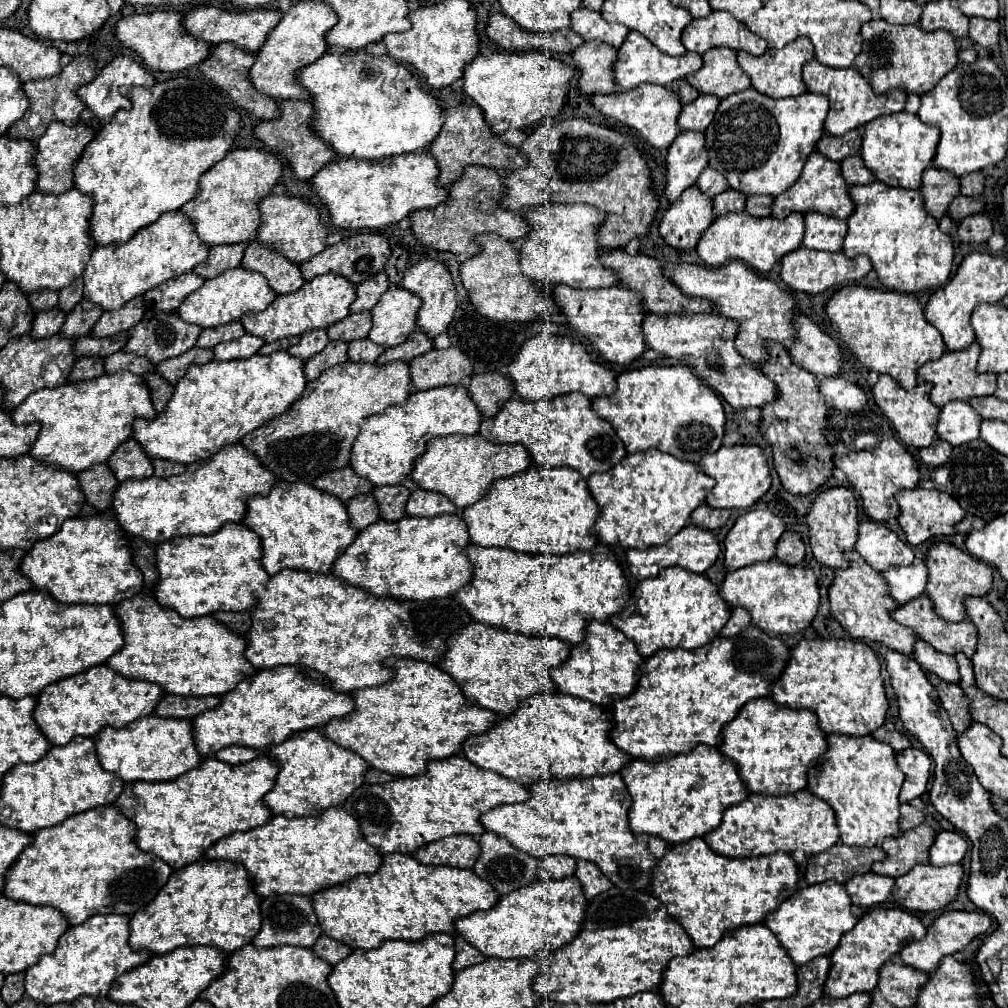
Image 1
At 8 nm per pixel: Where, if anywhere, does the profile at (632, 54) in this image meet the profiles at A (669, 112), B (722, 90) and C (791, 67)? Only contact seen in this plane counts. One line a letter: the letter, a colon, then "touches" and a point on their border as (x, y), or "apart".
A: touches (641, 84)
B: touches (698, 69)
C: apart

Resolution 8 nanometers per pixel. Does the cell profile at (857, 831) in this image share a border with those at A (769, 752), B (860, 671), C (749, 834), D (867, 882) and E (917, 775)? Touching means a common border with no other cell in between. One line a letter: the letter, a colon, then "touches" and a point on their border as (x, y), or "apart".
A: touches (817, 762)
B: touches (849, 734)
C: touches (832, 810)
D: apart
E: touches (904, 776)

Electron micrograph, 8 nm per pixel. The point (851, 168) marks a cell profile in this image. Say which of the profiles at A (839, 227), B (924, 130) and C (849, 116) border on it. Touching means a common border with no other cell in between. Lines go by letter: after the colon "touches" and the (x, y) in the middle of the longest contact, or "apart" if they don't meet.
A: apart
B: touches (867, 166)
C: apart

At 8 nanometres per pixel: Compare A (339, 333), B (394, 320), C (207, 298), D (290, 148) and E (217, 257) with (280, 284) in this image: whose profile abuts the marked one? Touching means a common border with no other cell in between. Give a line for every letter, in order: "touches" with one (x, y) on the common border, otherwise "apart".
A: apart
B: apart
C: touches (264, 278)
D: apart
E: touches (243, 254)

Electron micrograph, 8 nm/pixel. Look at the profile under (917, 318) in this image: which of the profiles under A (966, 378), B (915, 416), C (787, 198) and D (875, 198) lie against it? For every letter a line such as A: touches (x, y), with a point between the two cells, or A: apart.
A: touches (928, 362)
B: touches (898, 381)
C: apart
D: touches (900, 292)

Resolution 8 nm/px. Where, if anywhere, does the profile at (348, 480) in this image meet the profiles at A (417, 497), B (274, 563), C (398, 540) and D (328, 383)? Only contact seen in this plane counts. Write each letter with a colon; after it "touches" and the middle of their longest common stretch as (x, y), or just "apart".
A: apart
B: touches (329, 493)
C: apart
D: touches (329, 472)

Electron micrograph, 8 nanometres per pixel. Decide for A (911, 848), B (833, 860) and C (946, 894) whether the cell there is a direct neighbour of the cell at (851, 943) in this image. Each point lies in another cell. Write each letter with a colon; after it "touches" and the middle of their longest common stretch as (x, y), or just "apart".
A: apart
B: apart
C: touches (909, 910)

